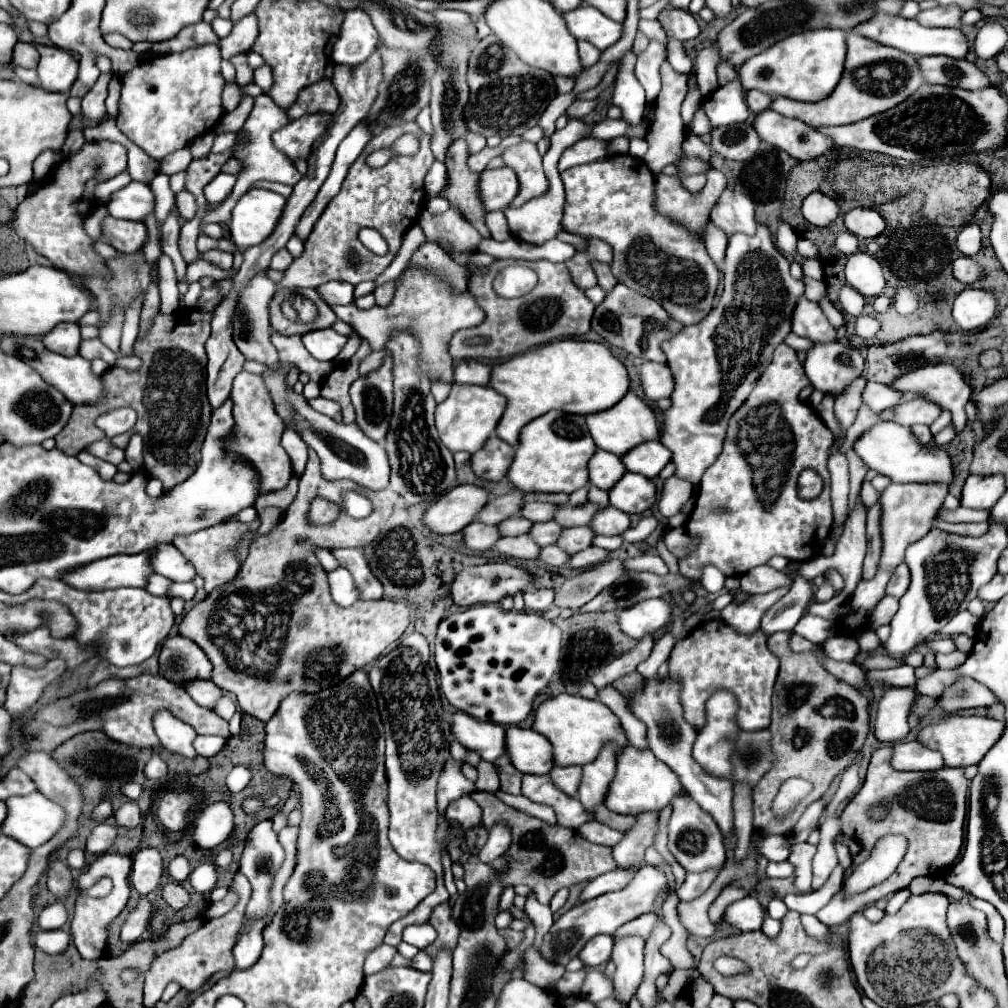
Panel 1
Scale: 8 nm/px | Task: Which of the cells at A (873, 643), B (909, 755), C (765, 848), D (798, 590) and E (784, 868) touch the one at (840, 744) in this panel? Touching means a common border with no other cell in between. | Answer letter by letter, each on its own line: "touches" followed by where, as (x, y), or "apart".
A: apart
B: apart
C: touches (776, 834)
D: touches (780, 630)
E: apart

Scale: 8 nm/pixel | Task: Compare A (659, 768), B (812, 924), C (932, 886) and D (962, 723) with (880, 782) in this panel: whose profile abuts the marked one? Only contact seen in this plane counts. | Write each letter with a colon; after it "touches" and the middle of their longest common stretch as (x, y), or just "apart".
A: apart
B: touches (820, 921)
C: touches (921, 876)
D: touches (954, 767)

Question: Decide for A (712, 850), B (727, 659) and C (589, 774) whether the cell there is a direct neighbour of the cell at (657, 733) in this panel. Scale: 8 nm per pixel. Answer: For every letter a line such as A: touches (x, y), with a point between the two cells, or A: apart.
A: touches (705, 811)
B: touches (681, 705)
C: apart

